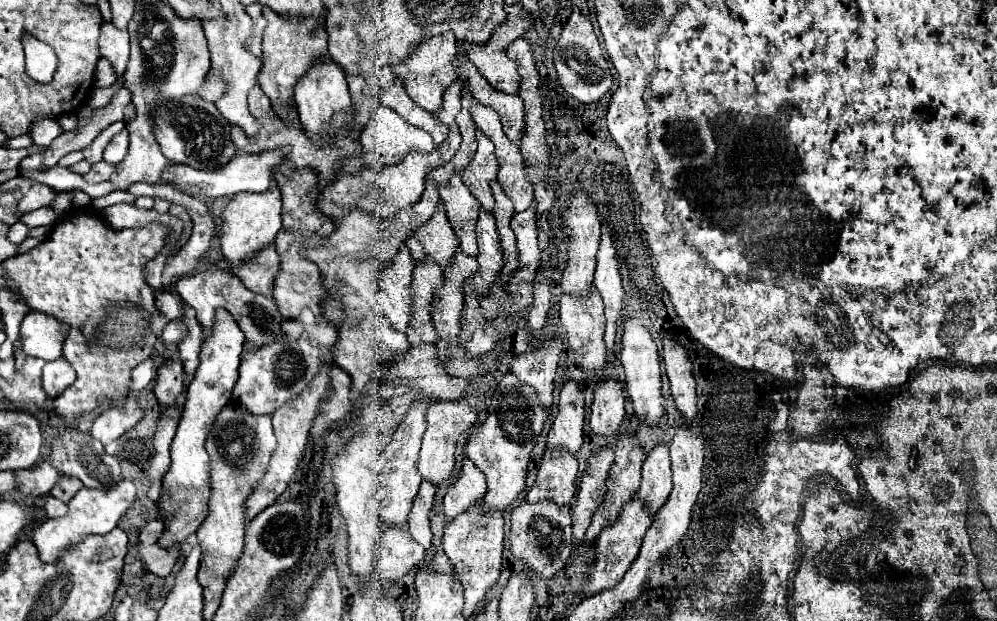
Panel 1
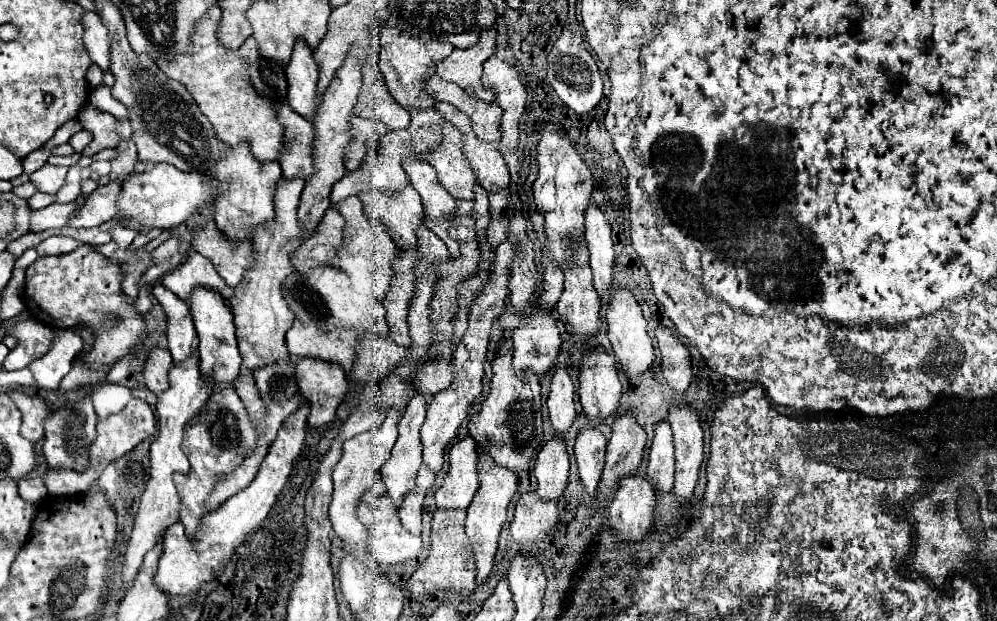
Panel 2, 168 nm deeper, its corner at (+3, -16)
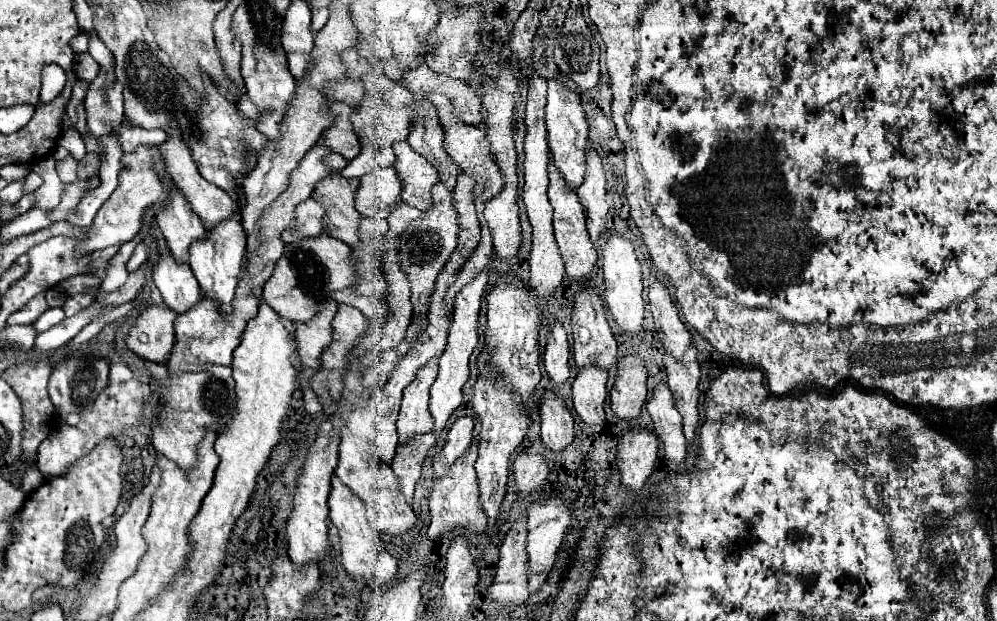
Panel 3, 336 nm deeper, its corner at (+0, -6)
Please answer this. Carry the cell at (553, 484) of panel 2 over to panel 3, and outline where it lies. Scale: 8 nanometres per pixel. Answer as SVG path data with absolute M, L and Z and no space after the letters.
M546 392L540 404L540 436L548 454L560 454L574 440L574 420L558 394Z

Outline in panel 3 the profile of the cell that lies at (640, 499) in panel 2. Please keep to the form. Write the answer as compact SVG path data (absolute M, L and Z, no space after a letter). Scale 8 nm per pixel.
M634 426L622 432L622 438L618 442L616 464L620 468L620 480L628 490L638 492L644 488L646 480L654 470L656 450L658 438L648 430Z

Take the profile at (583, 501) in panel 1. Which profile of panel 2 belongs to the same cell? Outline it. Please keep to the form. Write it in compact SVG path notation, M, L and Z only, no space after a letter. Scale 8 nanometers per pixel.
M583 426L575 440L575 460L579 464L581 484L587 494L595 494L605 466L607 438L593 426Z

